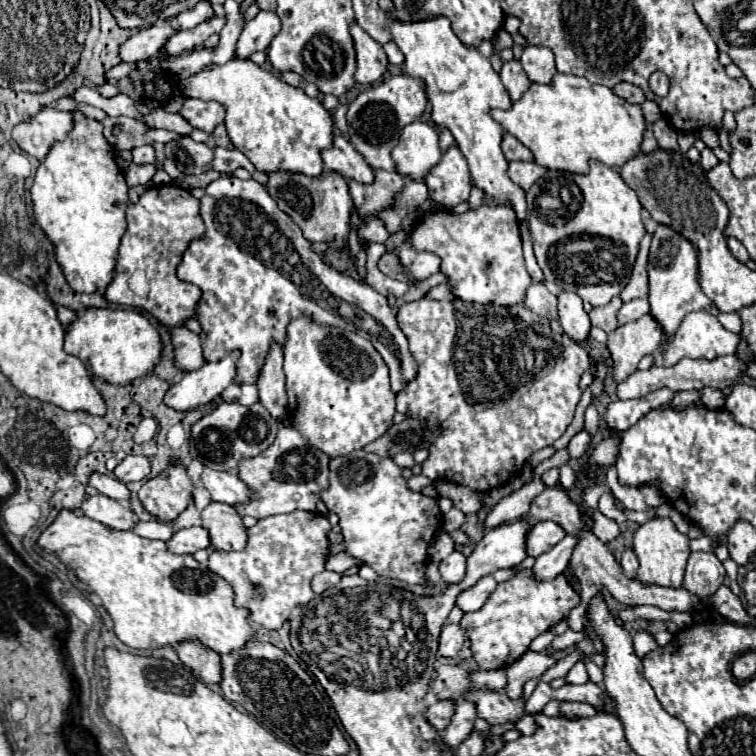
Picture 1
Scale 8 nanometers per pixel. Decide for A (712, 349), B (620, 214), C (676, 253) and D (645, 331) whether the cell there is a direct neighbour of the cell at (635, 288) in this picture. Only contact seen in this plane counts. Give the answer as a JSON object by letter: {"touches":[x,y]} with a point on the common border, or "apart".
{"A":"apart","B":{"touches":[633,264]},"C":{"touches":[646,266]},"D":"apart"}

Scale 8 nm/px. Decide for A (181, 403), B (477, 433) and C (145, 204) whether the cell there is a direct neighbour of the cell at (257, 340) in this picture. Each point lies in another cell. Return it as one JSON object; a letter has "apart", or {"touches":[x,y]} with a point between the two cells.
{"A":{"touches":[225,356]},"B":{"touches":[409,352]},"C":{"touches":[181,260]}}

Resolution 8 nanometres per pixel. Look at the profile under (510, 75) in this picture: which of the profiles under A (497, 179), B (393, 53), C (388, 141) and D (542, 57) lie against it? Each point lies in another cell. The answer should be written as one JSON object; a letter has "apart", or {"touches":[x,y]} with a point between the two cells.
{"A":{"touches":[504,87]},"B":"apart","C":"apart","D":{"touches":[525,72]}}

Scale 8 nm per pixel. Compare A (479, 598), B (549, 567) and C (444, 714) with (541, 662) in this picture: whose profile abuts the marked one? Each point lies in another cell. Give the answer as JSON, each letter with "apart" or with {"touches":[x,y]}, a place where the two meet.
{"A":"apart","B":"apart","C":"apart"}

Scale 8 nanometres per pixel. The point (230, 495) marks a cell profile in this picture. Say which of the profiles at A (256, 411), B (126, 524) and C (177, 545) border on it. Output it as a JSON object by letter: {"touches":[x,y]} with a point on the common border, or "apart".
{"A":{"touches":[220,470]},"B":"apart","C":"apart"}

